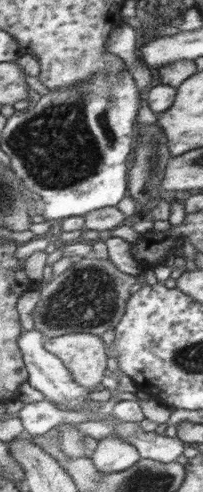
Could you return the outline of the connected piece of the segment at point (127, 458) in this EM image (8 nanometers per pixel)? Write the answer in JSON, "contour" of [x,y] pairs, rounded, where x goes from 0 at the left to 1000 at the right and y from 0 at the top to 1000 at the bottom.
{"contour":[[[576,888],[488,892],[468,917],[438,925],[468,953],[498,965],[616,957],[690,935],[685,911],[635,896],[616,898]]]}

